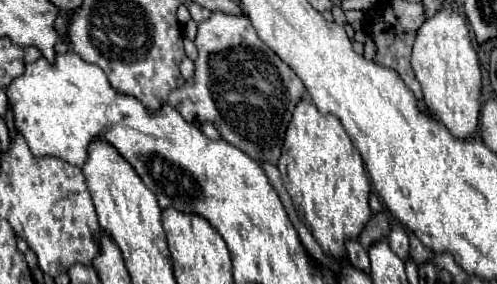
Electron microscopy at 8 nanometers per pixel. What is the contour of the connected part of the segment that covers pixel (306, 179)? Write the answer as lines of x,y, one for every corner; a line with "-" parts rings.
300,99
292,119
288,123
286,135
284,135
284,145
282,145
282,155
278,161
278,169
284,179
284,187
288,189
294,207
298,211
298,217
304,221
304,225
312,231
314,239
320,243
326,255
330,257
344,257
344,243
350,237
358,237
362,227
370,219
370,207
368,207
368,195
370,195
370,181
362,163
360,153
352,145
350,137
346,135
342,123
334,115
322,115
316,105
308,99

